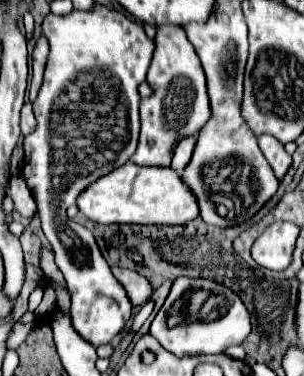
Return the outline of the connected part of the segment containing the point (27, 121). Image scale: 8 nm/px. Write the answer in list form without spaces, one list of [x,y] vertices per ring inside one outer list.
[[[26,103],[22,107],[22,121],[20,121],[20,127],[22,127],[22,135],[28,135],[36,129],[36,119],[34,119],[34,113],[32,113],[32,105]]]

